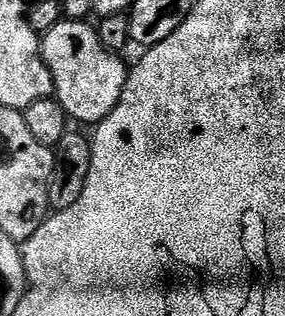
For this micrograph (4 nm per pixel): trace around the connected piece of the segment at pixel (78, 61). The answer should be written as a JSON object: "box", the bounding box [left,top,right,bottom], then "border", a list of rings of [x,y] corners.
{"box":[41,18,128,126],"border":[[[63,18],[59,24],[52,26],[52,30],[41,33],[42,57],[52,74],[54,96],[58,105],[66,111],[71,121],[79,120],[82,124],[93,126],[101,122],[120,100],[120,94],[126,85],[128,75],[127,65],[122,65],[121,55],[109,52],[100,42],[97,31],[89,23],[81,20]]]}

